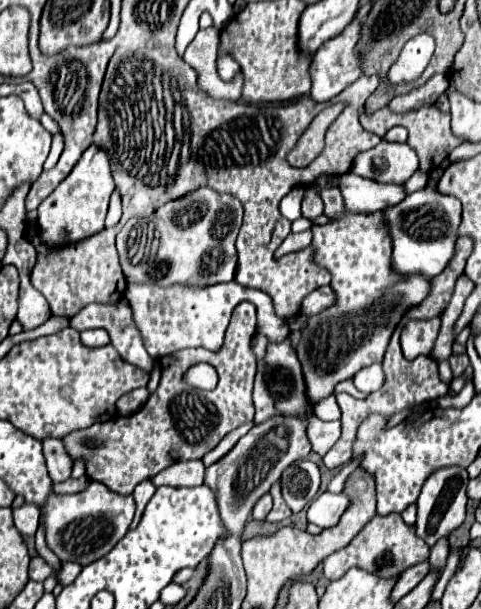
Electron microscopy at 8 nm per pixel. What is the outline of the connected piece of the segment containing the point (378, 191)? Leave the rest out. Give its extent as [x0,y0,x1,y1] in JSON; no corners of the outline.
[340,173,406,211]

